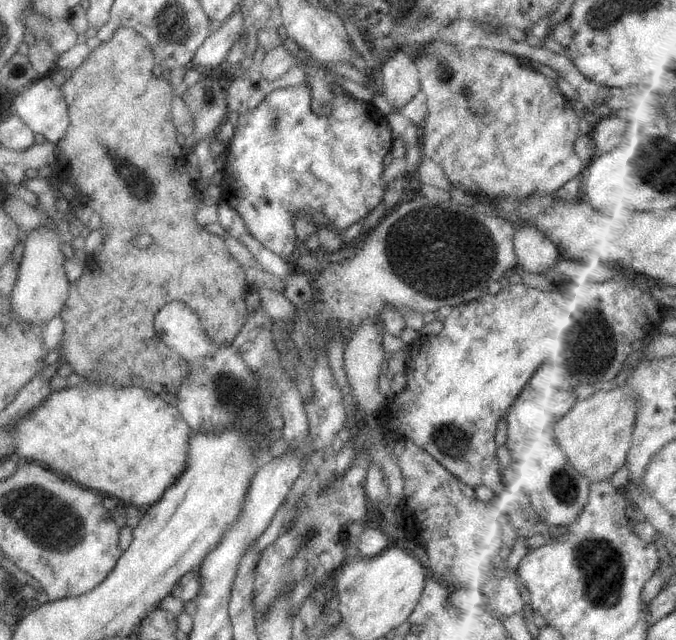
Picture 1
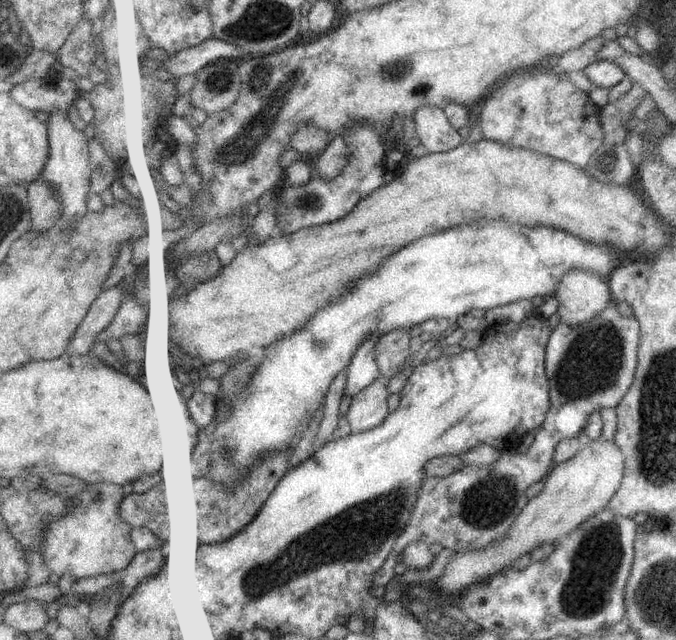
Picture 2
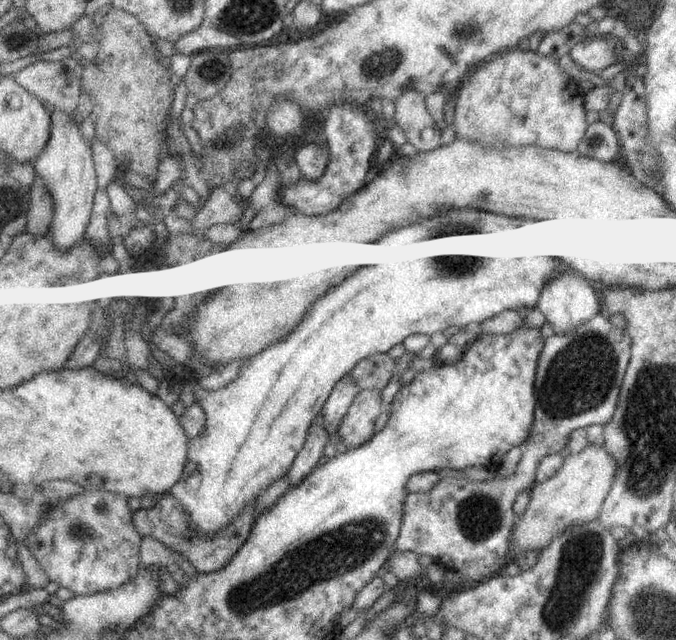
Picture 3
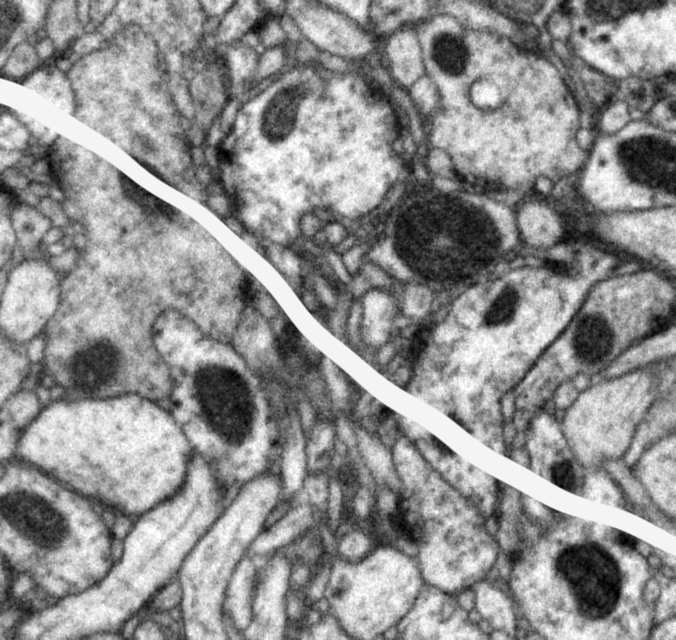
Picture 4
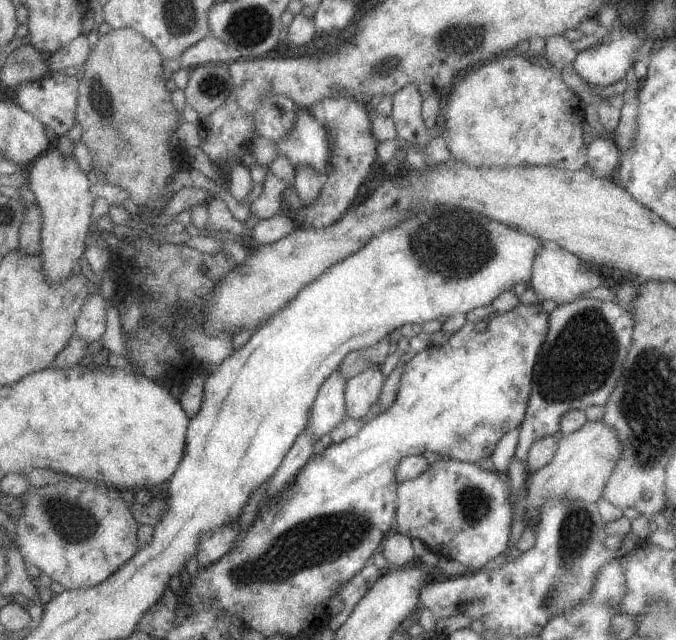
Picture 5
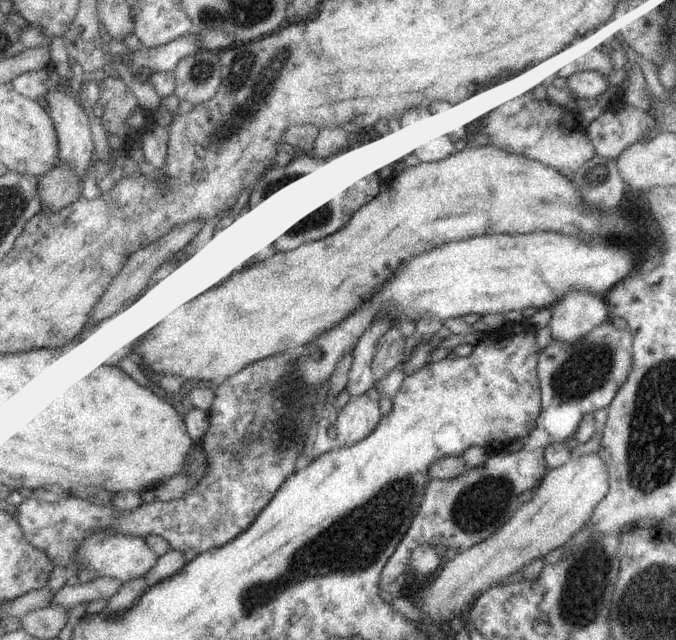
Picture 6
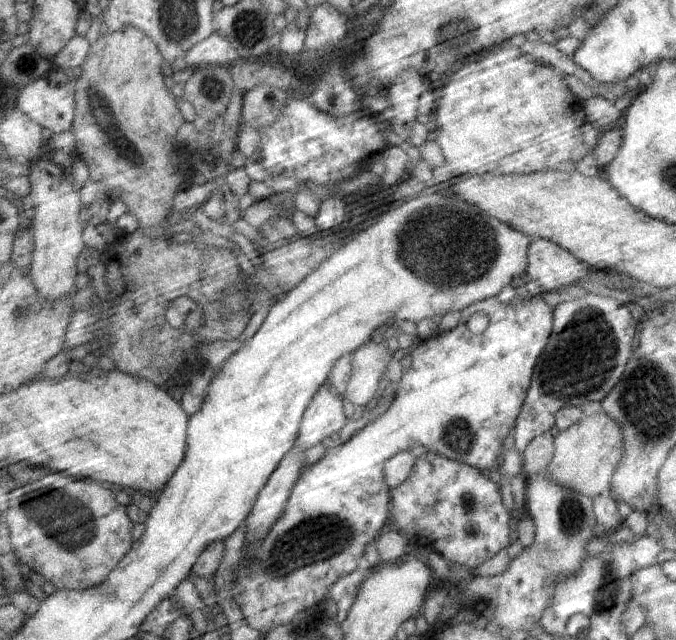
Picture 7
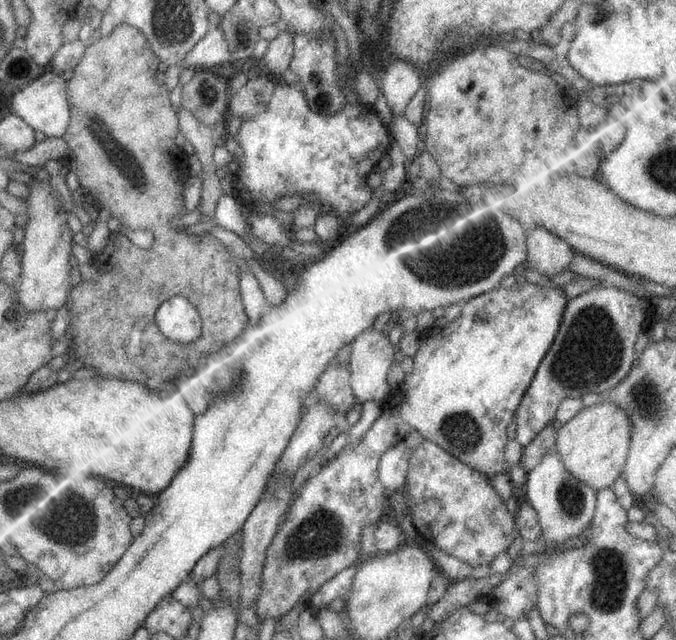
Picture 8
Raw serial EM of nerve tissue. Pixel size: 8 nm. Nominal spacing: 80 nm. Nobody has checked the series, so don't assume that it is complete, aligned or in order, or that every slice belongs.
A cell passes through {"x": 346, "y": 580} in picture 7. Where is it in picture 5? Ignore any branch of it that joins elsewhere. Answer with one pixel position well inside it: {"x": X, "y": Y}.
{"x": 353, "y": 593}

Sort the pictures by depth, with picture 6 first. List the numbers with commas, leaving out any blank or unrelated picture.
6, 2, 3, 5, 7, 8, 1, 4

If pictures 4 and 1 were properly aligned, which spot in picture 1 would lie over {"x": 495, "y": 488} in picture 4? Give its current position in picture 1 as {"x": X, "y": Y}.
{"x": 501, "y": 487}

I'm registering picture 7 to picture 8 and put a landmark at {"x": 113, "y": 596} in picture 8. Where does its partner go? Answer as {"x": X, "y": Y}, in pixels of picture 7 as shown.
{"x": 108, "y": 599}

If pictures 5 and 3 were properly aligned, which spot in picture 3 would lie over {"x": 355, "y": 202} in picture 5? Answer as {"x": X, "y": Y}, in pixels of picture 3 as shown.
{"x": 355, "y": 194}

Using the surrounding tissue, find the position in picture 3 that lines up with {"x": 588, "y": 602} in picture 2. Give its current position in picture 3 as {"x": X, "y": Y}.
{"x": 572, "y": 619}

